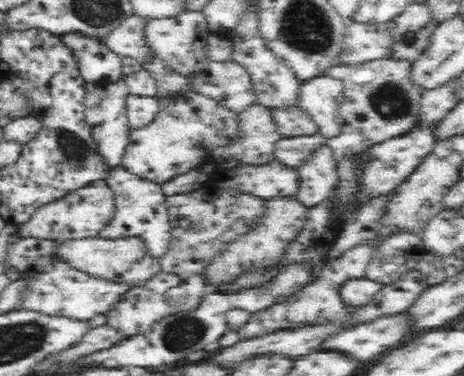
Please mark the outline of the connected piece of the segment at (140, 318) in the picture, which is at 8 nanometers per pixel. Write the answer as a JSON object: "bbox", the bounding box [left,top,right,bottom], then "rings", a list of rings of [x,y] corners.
{"bbox":[107,270,208,336],"rings":[[[162,270],[144,285],[134,286],[121,296],[121,302],[115,310],[109,310],[107,324],[119,329],[127,336],[135,336],[141,332],[147,332],[154,324],[163,320],[166,316],[177,312],[191,312],[197,310],[203,296],[208,292],[207,282],[203,276],[189,276],[181,278],[181,275],[168,273]]]}

